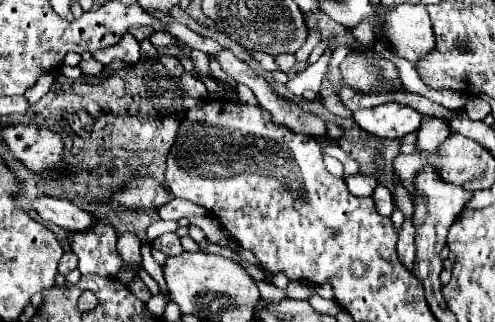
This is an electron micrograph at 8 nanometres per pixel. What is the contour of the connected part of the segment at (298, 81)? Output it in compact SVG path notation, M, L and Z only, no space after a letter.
M324 53L314 65L310 65L306 71L294 75L286 87L292 95L300 97L304 91L314 91L316 95L320 93L320 87L322 87L322 79L324 79L324 73L328 69L328 63L330 63L330 53Z

